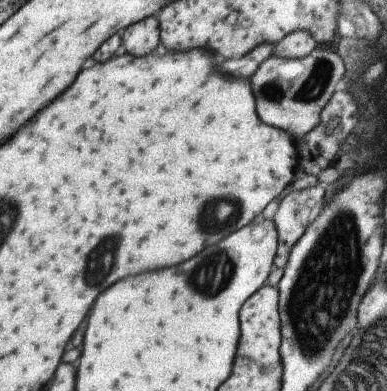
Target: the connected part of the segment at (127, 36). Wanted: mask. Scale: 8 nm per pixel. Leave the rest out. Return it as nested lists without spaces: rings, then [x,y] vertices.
[[[144,18],[122,32],[122,46],[132,56],[146,56],[158,46],[158,22],[156,18]]]

